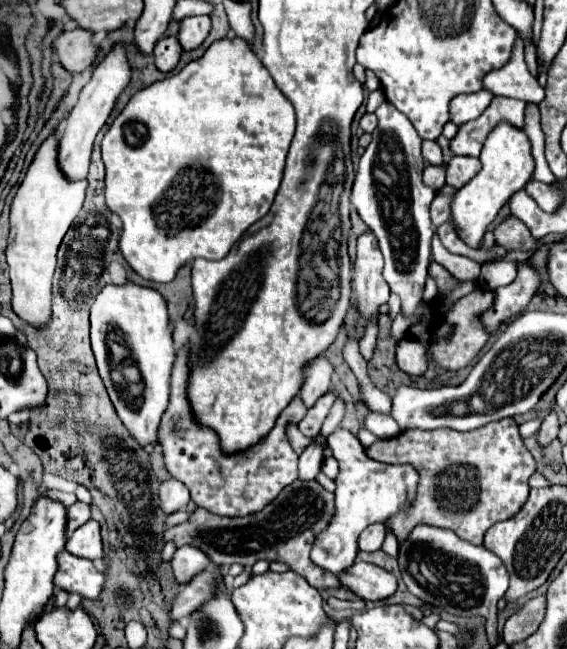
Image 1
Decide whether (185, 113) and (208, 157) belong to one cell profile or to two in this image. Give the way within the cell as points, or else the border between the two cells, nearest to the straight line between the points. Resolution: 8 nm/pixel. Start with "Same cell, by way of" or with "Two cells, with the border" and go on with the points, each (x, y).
Same cell, by way of (196, 134)

